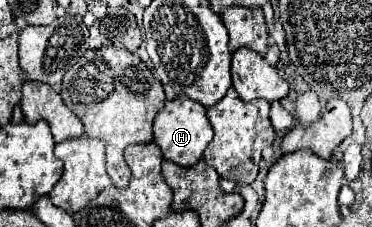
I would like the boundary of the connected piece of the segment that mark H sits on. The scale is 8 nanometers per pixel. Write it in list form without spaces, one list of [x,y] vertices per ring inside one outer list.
[[[178,95],[172,101],[166,101],[162,111],[154,119],[154,143],[158,143],[166,159],[182,167],[196,165],[202,159],[202,153],[210,141],[212,141],[212,127],[206,117],[206,107],[190,97]]]

